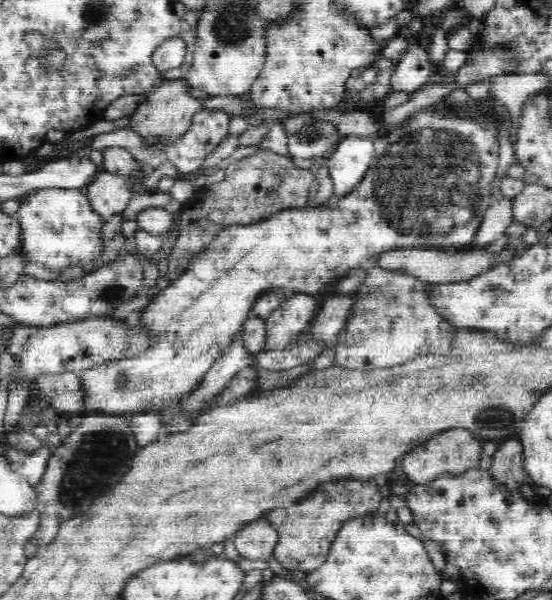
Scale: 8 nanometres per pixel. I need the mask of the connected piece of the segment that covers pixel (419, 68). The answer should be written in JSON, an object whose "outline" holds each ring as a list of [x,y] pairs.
{"outline":[[[410,46],[394,62],[391,91],[412,94],[433,80],[436,74],[435,68],[429,63],[428,51],[418,46]]]}

